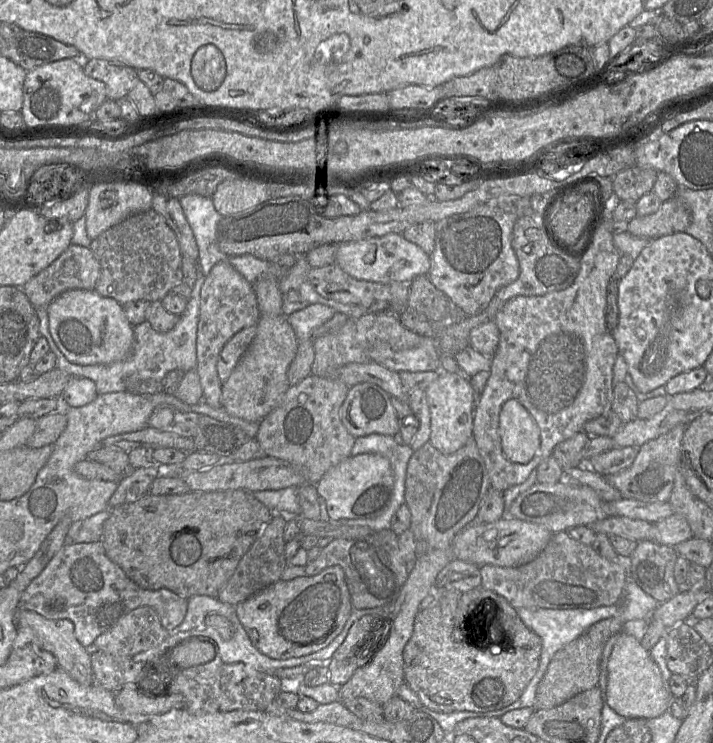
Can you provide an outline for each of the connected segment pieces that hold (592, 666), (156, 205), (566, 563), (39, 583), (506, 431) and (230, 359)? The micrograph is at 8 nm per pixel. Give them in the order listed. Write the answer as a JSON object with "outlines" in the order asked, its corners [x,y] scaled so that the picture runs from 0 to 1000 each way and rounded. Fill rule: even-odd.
{"outlines":[[[[868,817],[865,828],[835,838],[813,857],[781,876],[753,925],[749,956],[780,952],[804,937],[837,923],[847,869],[858,856],[874,849],[875,838]]],[[[215,256],[213,280],[230,292],[236,304],[244,311],[255,345],[264,345],[278,353],[279,335],[251,266]]],[[[795,715],[776,717],[762,742],[746,755],[722,763],[673,762],[675,789],[707,803],[721,818],[829,820],[868,813],[881,782],[878,755],[853,754],[840,747],[830,734],[804,725]]],[[[143,728],[128,731],[95,731],[74,748],[63,766],[34,794],[28,803],[27,818],[43,821],[69,834],[98,834],[104,841],[108,863],[119,872],[129,873],[132,861],[151,849],[160,840],[184,821],[213,817],[222,826],[227,843],[234,849],[245,849],[262,822],[262,806],[236,793],[206,794],[182,781],[171,766],[147,746]]],[[[722,537],[711,538],[703,549],[700,584],[707,612],[721,623],[741,623],[755,607],[756,576]]],[[[360,437],[341,441],[314,464],[304,486],[304,502],[311,515],[323,507],[334,486],[353,462],[359,447]]]]}

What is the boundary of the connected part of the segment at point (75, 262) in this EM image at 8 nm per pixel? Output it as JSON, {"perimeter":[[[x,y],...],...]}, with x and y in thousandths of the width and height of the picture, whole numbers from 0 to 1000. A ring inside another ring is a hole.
{"perimeter":[[[100,328],[73,355],[43,374],[31,389],[48,415],[66,416],[77,401],[93,392],[132,390],[140,369],[142,357],[126,332]]]}

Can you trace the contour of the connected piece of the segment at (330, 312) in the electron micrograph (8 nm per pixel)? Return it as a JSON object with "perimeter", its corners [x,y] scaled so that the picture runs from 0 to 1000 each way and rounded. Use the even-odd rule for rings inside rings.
{"perimeter":[[[436,409],[404,425],[414,450],[419,458],[439,456],[439,445],[463,431],[471,419],[453,409]]]}

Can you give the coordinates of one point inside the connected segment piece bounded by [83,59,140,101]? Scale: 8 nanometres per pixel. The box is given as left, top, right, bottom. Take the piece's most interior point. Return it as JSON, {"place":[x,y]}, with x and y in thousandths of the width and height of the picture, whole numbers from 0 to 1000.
{"place":[167,106]}

